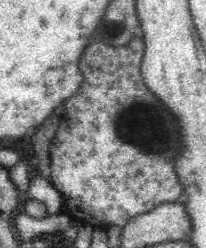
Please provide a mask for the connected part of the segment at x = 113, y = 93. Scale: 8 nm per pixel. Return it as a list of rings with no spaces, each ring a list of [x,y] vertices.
[[[138,34],[121,47],[106,45],[96,39],[85,46],[78,58],[81,88],[76,96],[64,102],[60,128],[50,144],[51,180],[62,195],[64,213],[74,224],[106,230],[111,226],[124,229],[128,220],[150,212],[159,204],[179,202],[184,194],[180,179],[173,170],[174,157],[181,152],[181,129],[174,126],[177,120],[142,80],[142,56],[144,43]]]

